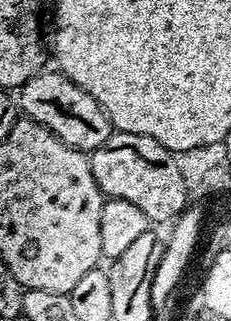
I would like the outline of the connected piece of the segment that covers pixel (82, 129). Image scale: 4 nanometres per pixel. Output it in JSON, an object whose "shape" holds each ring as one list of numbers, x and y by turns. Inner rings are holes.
{"shape":[[61,71,39,72,27,84,22,85,20,95,22,95,22,108,26,111,23,113,29,119,39,120,47,128,51,128,73,148,97,152,98,148,104,146,104,142,108,142,112,135,109,113,96,98,92,98,92,94,88,94,88,90,84,90,79,84,63,76]]}

